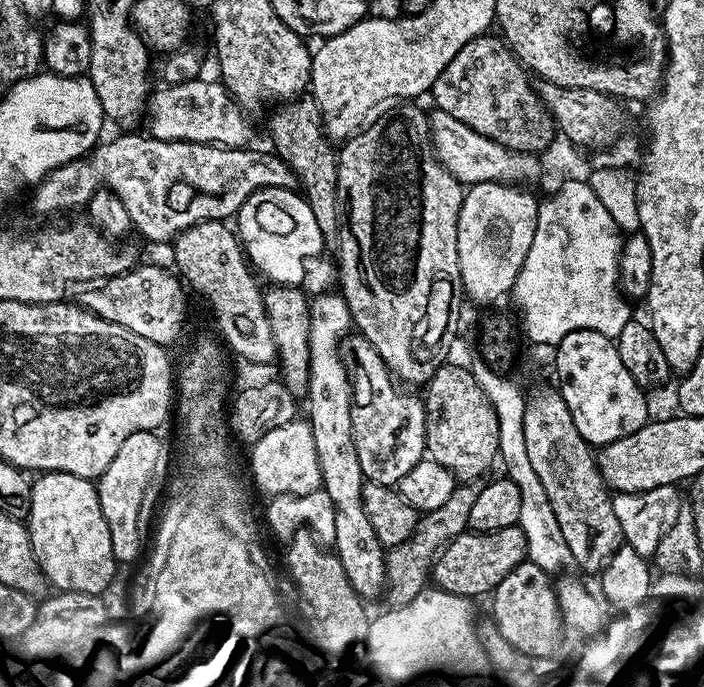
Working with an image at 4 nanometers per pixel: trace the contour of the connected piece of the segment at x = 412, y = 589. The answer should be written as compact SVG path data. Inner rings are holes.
M476 482L457 483L454 494L438 506L438 510L423 513L416 521L414 534L406 542L387 549L388 579L386 581L387 595L392 595L397 605L408 604L417 594L423 592L430 580L430 573L437 556L454 538L469 531L468 519L474 501L478 499L481 485Z

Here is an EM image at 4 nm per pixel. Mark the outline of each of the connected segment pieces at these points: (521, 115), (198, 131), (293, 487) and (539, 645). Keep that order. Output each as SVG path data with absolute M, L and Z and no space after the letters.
M485 34L466 42L454 58L450 58L450 66L438 74L434 82L430 96L436 99L435 107L446 114L454 114L458 122L466 122L478 134L498 142L503 148L508 148L511 152L530 152L535 153L541 147L540 128L544 128L545 141L552 140L556 137L558 129L552 122L552 115L548 108L540 101L533 81L523 64L516 59L516 53L508 47L507 43L499 35Z
M204 79L165 85L161 87L162 90L157 89L151 95L146 109L149 135L164 141L192 141L225 148L245 147L252 136L249 117L220 81Z
M297 418L286 422L286 426L278 426L278 430L270 430L254 445L252 452L252 476L262 491L273 496L301 496L321 491L320 467L318 454L314 450L314 434L312 425L307 419Z
M529 562L514 566L514 570L498 582L496 591L491 593L491 600L491 619L496 621L498 630L502 630L502 638L506 638L506 642L535 656L551 657L552 651L561 647L562 625L556 585L546 570Z

